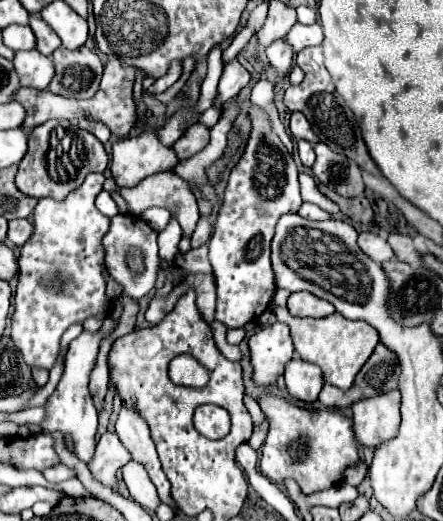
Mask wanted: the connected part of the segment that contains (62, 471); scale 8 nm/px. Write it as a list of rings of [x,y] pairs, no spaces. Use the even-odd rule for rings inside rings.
[[[58,463],[58,465],[54,465],[54,467],[48,467],[46,471],[42,471],[42,475],[46,477],[46,481],[48,481],[48,483],[62,483],[62,481],[66,481],[66,479],[74,477],[76,473],[74,473],[72,469],[68,469],[66,465]]]

